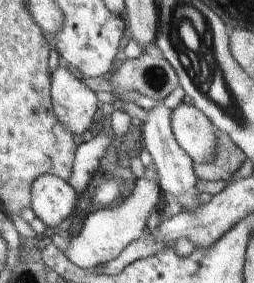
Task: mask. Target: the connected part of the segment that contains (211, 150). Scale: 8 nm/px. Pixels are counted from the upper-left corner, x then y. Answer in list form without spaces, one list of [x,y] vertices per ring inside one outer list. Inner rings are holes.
[[[181,103],[172,110],[171,126],[177,144],[195,166],[211,164],[218,159],[216,128],[197,107]]]

